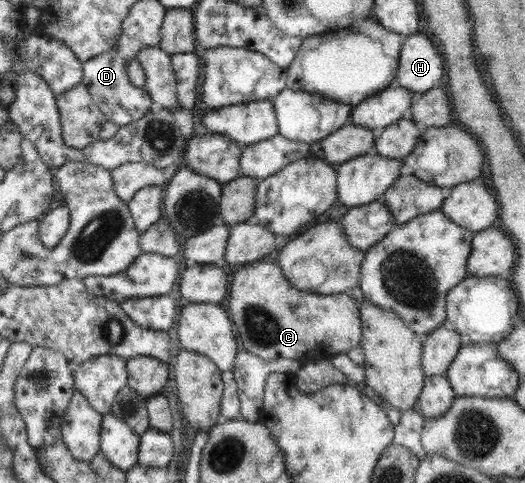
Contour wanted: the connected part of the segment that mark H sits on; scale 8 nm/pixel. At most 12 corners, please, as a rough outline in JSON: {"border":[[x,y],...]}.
{"border":[[425,36],[402,42],[394,84],[439,87],[443,57]]}

